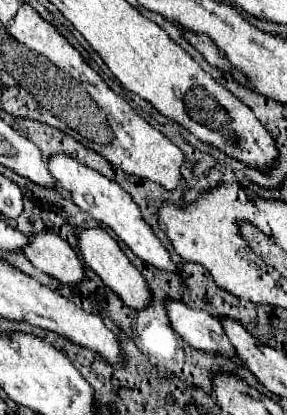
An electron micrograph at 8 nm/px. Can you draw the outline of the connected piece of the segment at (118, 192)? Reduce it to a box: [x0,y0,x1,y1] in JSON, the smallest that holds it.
[49,154,183,274]

